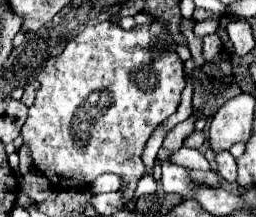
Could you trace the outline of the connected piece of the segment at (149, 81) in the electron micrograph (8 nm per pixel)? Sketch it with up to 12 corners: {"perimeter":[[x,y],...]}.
{"perimeter":[[161,20],[47,60],[21,128],[59,190],[141,152],[185,88]]}

